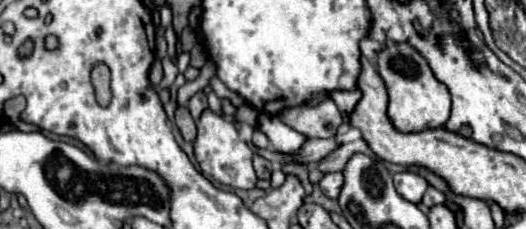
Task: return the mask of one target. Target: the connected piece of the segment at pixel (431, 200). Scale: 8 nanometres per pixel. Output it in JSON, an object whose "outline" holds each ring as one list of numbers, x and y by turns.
{"outline":[[427,188,426,194,424,194,424,198,422,198,422,204,424,206,428,206,428,208,432,208,432,206,436,206,436,204,444,204,444,194,442,192,438,192,436,188]]}

